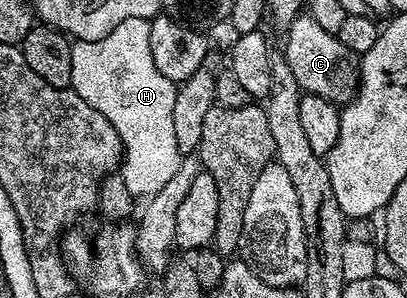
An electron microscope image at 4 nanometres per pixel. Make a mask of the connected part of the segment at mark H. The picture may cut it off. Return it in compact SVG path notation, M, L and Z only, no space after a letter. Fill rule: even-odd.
M125 18L116 28L110 29L100 40L83 40L79 38L72 43L73 74L71 88L93 110L101 110L109 122L113 122L113 130L123 143L123 163L121 175L125 178L125 186L136 198L156 196L163 188L172 183L171 180L179 172L179 163L185 160L184 153L177 150L177 133L173 131L173 106L175 105L176 81L165 78L157 70L153 62L153 50L149 50L149 30L151 20L145 18Z

